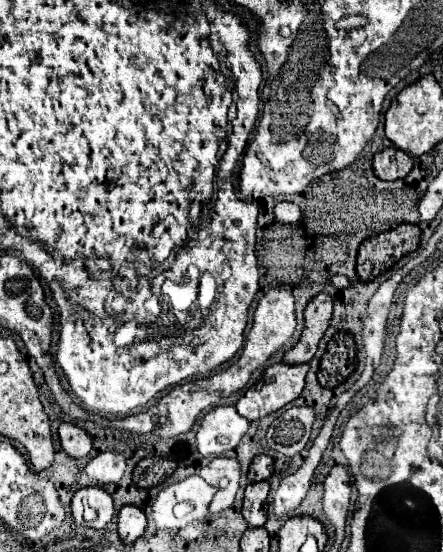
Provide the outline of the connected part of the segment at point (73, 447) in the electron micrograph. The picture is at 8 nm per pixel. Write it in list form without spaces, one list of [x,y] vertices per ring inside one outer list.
[[[68,422],[60,424],[58,436],[60,436],[62,448],[72,458],[82,458],[92,450],[92,436],[76,424],[68,424]]]

